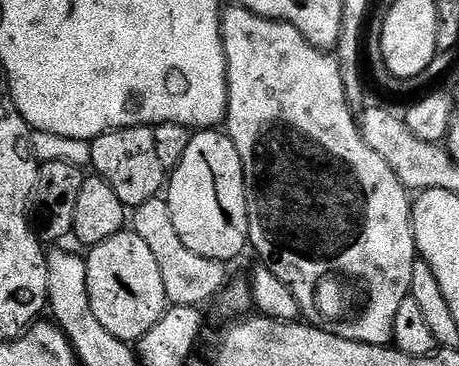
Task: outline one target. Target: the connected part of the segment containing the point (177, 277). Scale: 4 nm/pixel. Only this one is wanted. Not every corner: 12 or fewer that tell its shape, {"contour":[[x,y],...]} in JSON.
{"contour":[[164,196],[131,213],[151,247],[169,305],[204,306],[226,266],[195,255]]}

